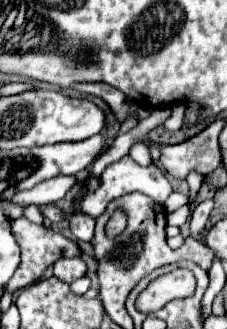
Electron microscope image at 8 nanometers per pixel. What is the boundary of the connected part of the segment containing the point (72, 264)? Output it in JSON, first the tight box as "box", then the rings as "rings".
{"box":[52,257,86,283],"rings":[[[74,257],[74,259],[58,259],[52,265],[54,277],[62,279],[64,283],[72,283],[76,279],[80,279],[82,275],[86,275],[86,263],[82,261],[82,257]]]}

